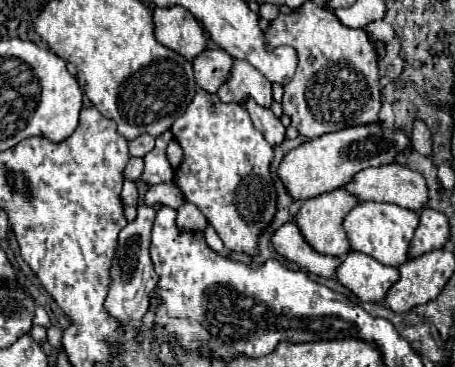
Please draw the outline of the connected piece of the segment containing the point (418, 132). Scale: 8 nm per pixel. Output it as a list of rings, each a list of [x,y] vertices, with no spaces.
[[[417,120],[415,128],[413,128],[413,136],[411,136],[411,144],[417,152],[429,156],[431,154],[431,136],[429,136],[429,128],[425,126],[425,122]]]

